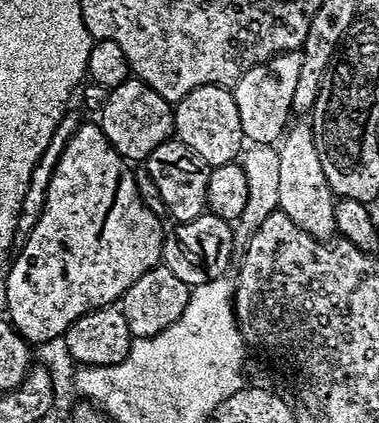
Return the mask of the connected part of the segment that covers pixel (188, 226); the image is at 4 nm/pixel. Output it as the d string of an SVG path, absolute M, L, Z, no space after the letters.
M207 210L201 216L192 218L192 222L175 223L173 227L171 232L169 229L162 237L161 263L168 270L172 270L172 274L176 274L180 282L193 286L212 282L216 278L227 275L226 267L229 266L230 259L232 259L232 264L236 256L231 221L220 218Z

